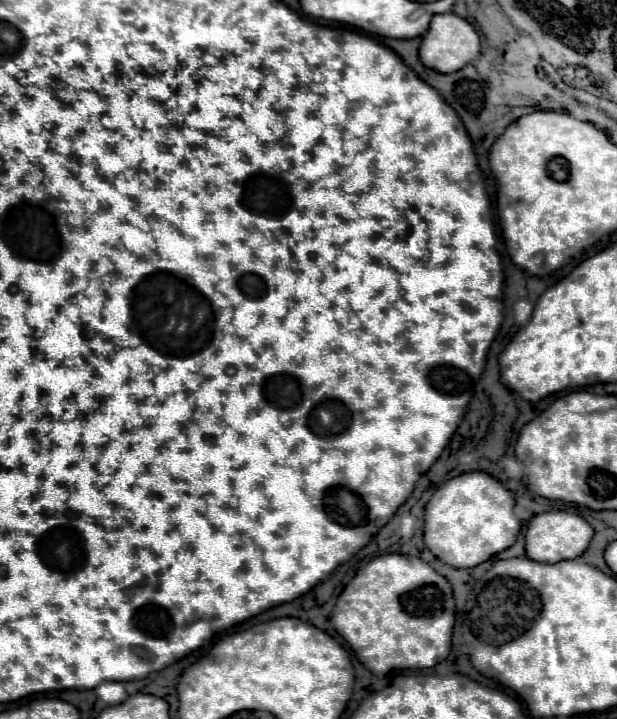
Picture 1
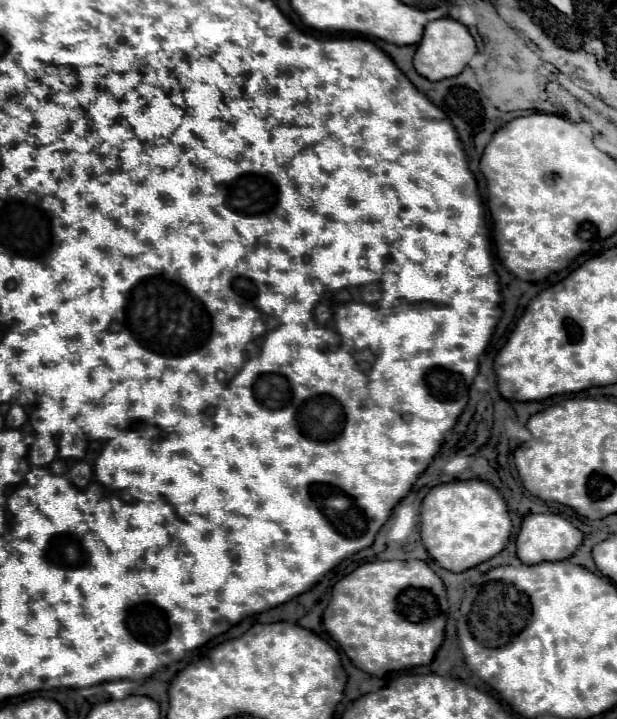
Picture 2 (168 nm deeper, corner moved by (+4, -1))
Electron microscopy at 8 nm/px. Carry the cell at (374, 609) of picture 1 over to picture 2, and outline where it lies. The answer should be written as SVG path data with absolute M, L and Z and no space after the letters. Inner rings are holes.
M410 559L410 561L372 561L372 563L364 563L360 565L356 571L352 571L350 575L346 575L344 579L340 579L334 589L332 589L332 599L324 611L324 627L330 633L330 637L340 643L342 651L352 659L352 663L356 667L360 667L362 671L376 675L376 677L384 677L390 671L402 671L402 669L410 669L410 667L418 667L418 665L430 665L438 647L444 641L444 631L442 627L446 627L446 611L448 611L448 601L446 601L446 589L442 579L420 559Z

